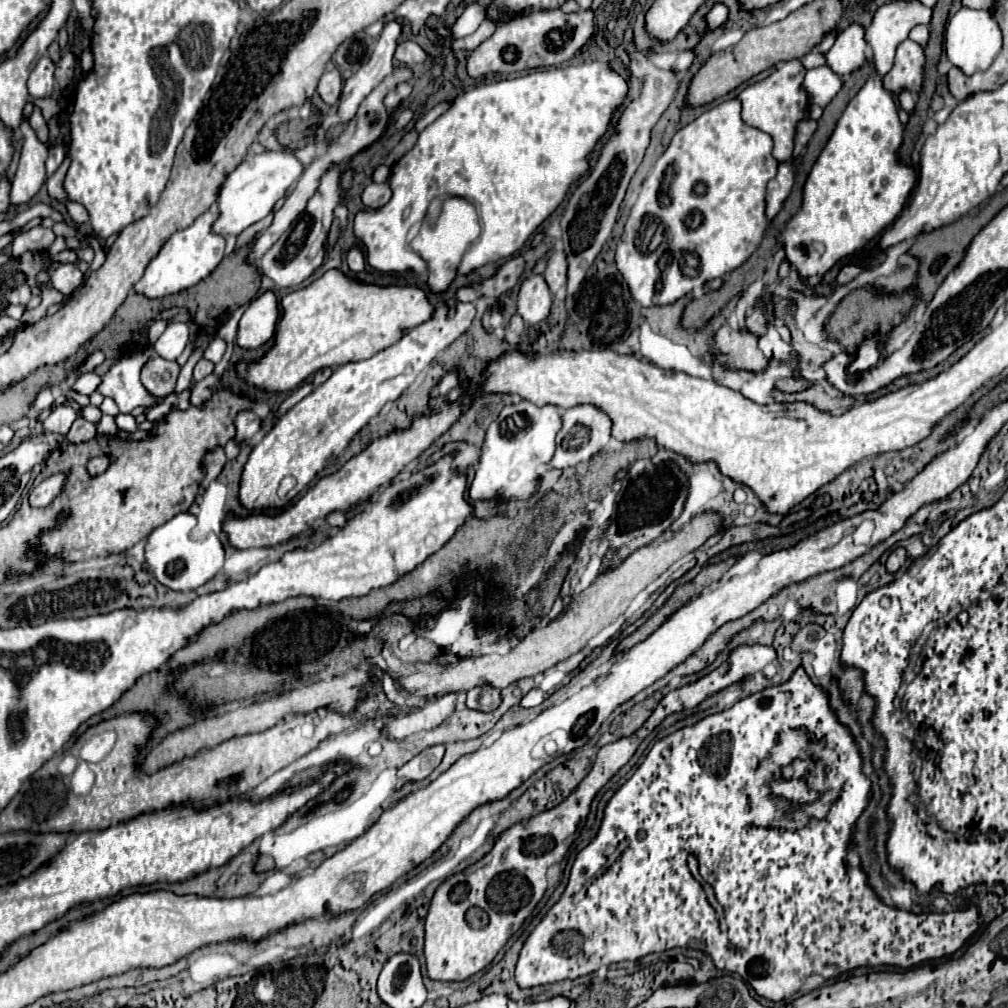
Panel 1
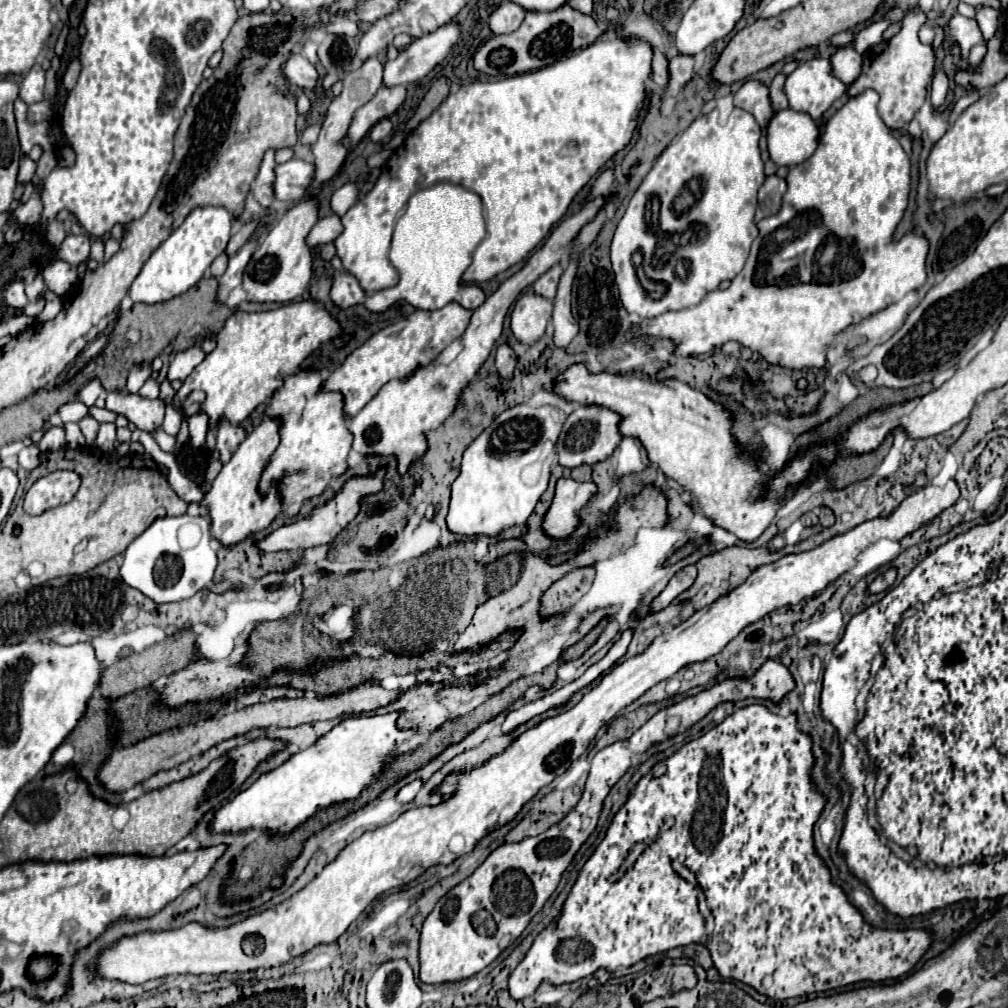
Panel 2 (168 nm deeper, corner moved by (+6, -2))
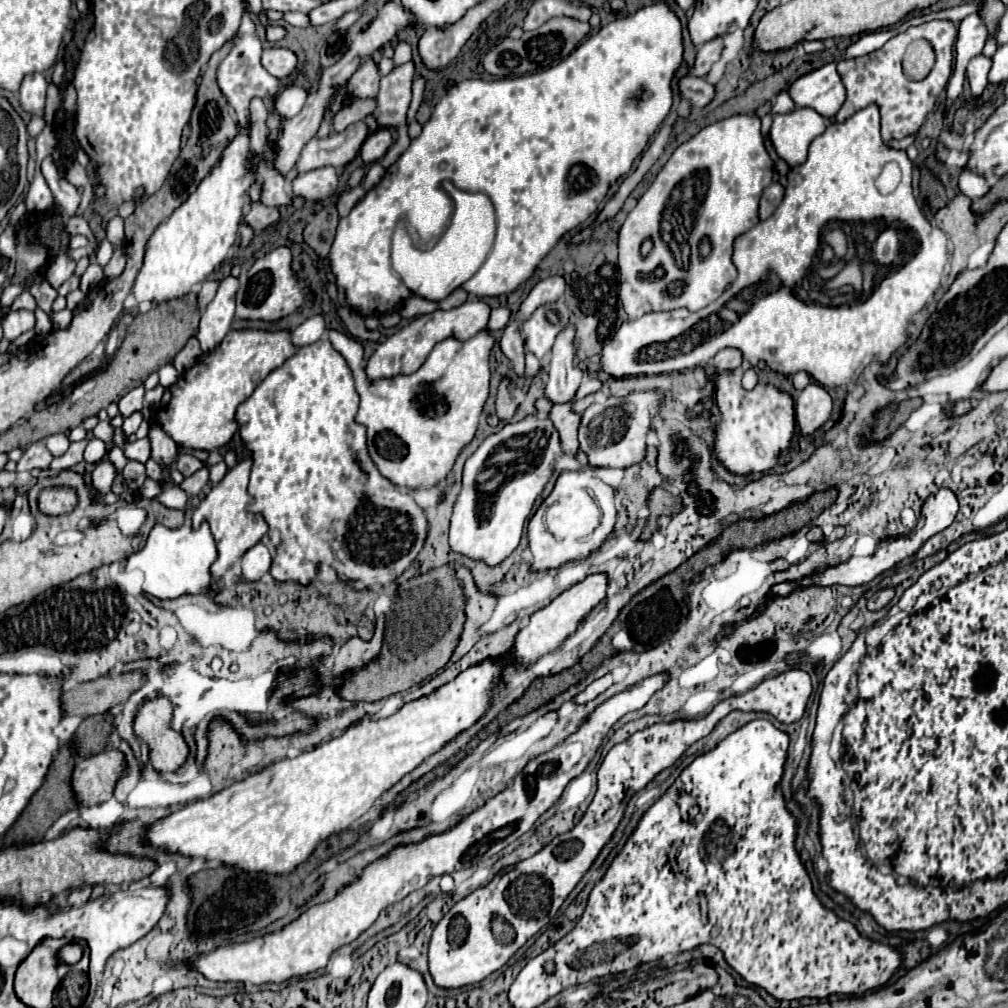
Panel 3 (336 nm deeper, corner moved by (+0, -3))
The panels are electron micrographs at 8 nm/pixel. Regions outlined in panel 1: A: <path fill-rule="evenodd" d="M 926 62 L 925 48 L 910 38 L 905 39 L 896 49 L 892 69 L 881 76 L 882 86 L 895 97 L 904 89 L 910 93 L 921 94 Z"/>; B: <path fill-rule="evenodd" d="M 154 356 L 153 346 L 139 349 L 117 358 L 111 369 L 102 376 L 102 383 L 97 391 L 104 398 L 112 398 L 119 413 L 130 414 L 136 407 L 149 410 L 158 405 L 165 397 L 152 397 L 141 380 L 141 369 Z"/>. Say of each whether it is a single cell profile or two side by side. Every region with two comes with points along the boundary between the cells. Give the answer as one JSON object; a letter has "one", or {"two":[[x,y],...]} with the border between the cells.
{"A":"one","B":"one"}

